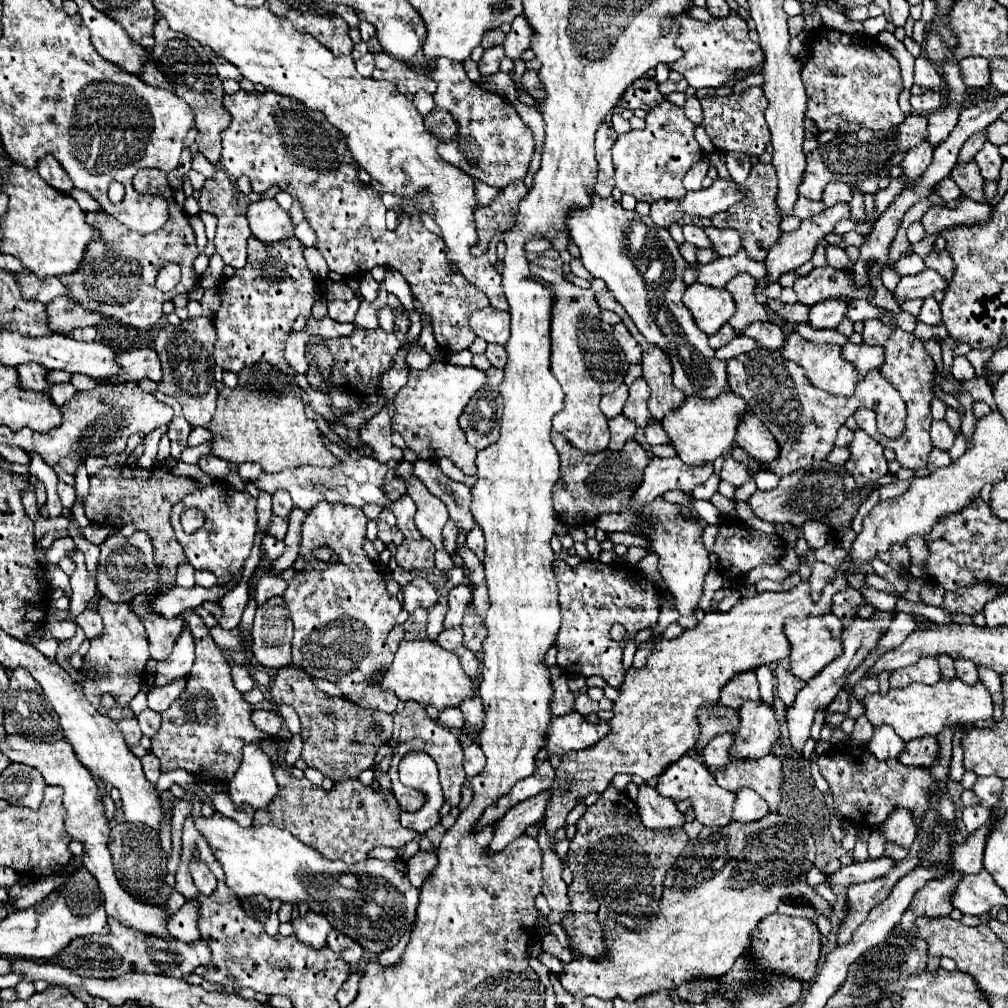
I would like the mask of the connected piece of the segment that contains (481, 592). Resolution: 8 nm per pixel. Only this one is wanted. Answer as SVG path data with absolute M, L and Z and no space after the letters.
M486 586L474 588L474 606L476 606L478 614L484 618L486 610L488 610L488 590L486 590Z

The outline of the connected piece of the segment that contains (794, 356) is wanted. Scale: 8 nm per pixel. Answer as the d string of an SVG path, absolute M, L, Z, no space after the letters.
M792 332L782 346L782 354L784 354L784 358L800 364L806 370L806 374L814 386L818 386L834 396L852 396L854 394L854 388L858 384L858 370L842 358L842 346L838 346L838 344L814 344L810 340L804 340L798 332Z

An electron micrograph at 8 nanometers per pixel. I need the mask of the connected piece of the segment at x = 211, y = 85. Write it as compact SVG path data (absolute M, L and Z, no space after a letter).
M160 18L154 26L154 58L156 58L156 66L160 66L160 72L170 80L174 92L184 98L188 102L188 106L194 110L196 114L196 128L198 128L198 138L196 144L200 148L200 152L212 162L218 164L220 162L220 132L224 130L224 126L228 126L232 122L230 112L226 110L226 106L222 104L224 98L224 88L222 82L216 74L216 66L210 62L206 50L192 38L174 32L168 28L168 24Z

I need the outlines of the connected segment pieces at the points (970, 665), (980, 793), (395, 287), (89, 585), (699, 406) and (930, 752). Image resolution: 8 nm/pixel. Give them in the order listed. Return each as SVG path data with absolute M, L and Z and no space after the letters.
M956 660L956 676L968 684L978 680L978 668L974 662L968 660Z
M988 776L988 778L978 778L976 780L976 784L974 784L974 792L976 792L976 796L980 798L980 804L982 806L988 806L988 808L992 808L996 802L998 802L998 798L1000 798L1000 778L992 778L992 776Z
M388 268L388 270L386 270L384 286L386 286L388 292L392 292L392 294L396 294L396 296L400 298L400 302L402 302L404 308L414 310L414 304L412 304L412 302L414 302L414 296L412 296L412 292L410 292L410 286L408 286L406 278L404 278L398 270L394 270L394 268Z
M80 550L74 556L74 562L76 562L76 572L70 576L70 584L72 584L72 598L70 598L70 608L68 608L70 622L76 622L76 618L88 606L88 600L96 594L96 582L92 574L86 570L84 554Z
M732 390L722 392L718 398L708 400L708 398L698 398L698 396L688 396L684 400L684 406L676 410L676 414L668 414L664 418L662 428L670 436L670 444L678 450L678 456L684 464L700 466L714 462L718 456L730 456L736 428L742 416L750 414L748 404L744 398Z
M936 736L916 738L906 744L906 748L898 756L898 760L908 766L934 766L934 762L940 760L938 752L940 752L940 746L938 746Z

